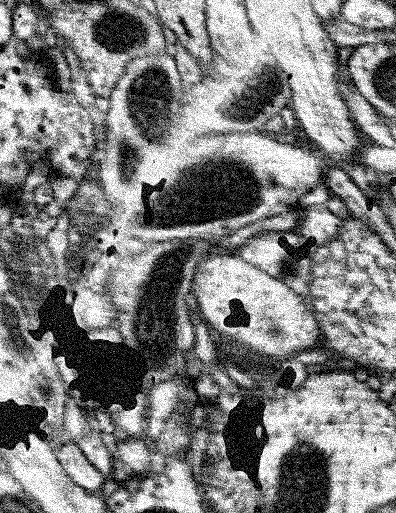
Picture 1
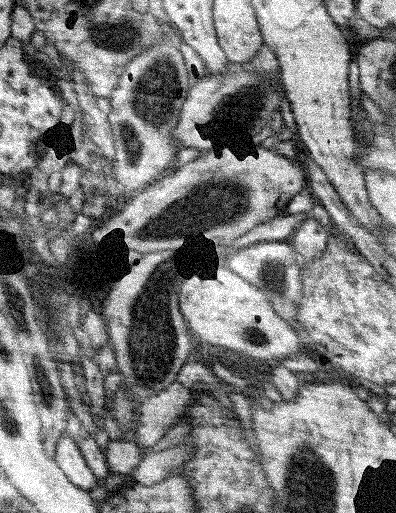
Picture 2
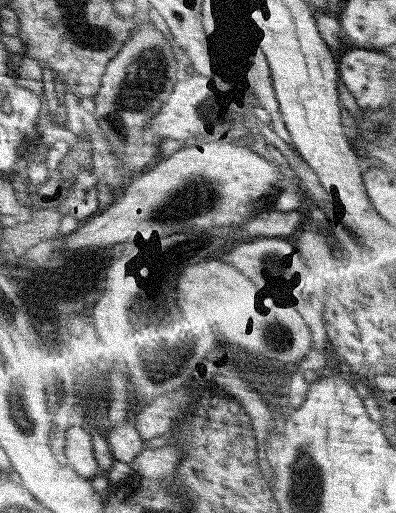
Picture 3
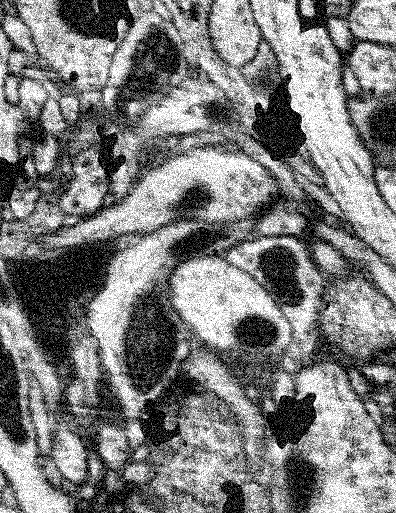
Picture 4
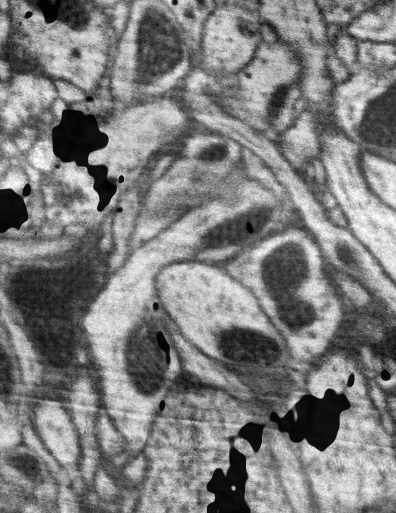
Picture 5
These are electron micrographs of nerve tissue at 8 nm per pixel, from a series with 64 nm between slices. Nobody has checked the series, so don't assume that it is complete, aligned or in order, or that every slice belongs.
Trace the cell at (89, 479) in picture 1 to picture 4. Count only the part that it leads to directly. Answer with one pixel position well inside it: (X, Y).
(72, 459)

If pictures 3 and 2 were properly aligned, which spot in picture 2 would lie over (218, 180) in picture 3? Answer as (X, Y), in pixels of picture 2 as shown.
(234, 190)

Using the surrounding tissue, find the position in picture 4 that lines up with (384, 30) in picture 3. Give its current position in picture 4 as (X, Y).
(392, 21)

